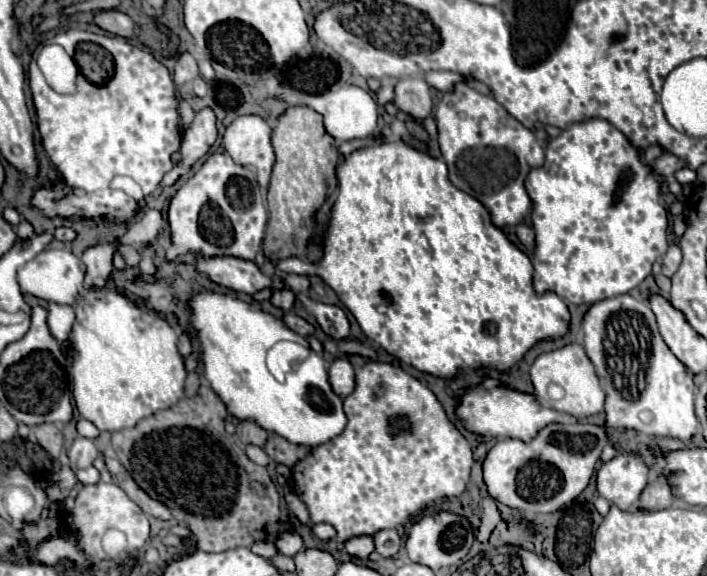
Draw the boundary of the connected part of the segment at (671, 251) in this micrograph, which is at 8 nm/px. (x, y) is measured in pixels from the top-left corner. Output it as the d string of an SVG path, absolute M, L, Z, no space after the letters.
M670 245L664 259L662 259L662 273L666 277L672 277L676 273L676 269L680 267L680 261L682 261L682 251L678 245Z

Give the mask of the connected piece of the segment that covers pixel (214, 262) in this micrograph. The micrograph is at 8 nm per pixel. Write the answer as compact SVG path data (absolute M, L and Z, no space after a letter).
M234 257L200 259L198 271L206 273L214 283L228 287L236 293L254 295L262 289L274 287L274 281L266 277L254 261L244 261L244 259L234 259Z

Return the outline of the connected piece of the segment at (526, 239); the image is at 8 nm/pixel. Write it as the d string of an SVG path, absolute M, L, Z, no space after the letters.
M518 225L516 227L516 235L518 235L518 239L520 239L520 243L526 247L526 249L530 249L530 251L534 251L534 245L536 245L536 237L534 237L534 231L532 231L532 227L528 227L528 225Z

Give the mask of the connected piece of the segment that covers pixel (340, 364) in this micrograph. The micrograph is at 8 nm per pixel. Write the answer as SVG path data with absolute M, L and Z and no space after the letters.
M336 359L330 367L330 385L338 397L350 395L354 391L354 369L346 359Z

